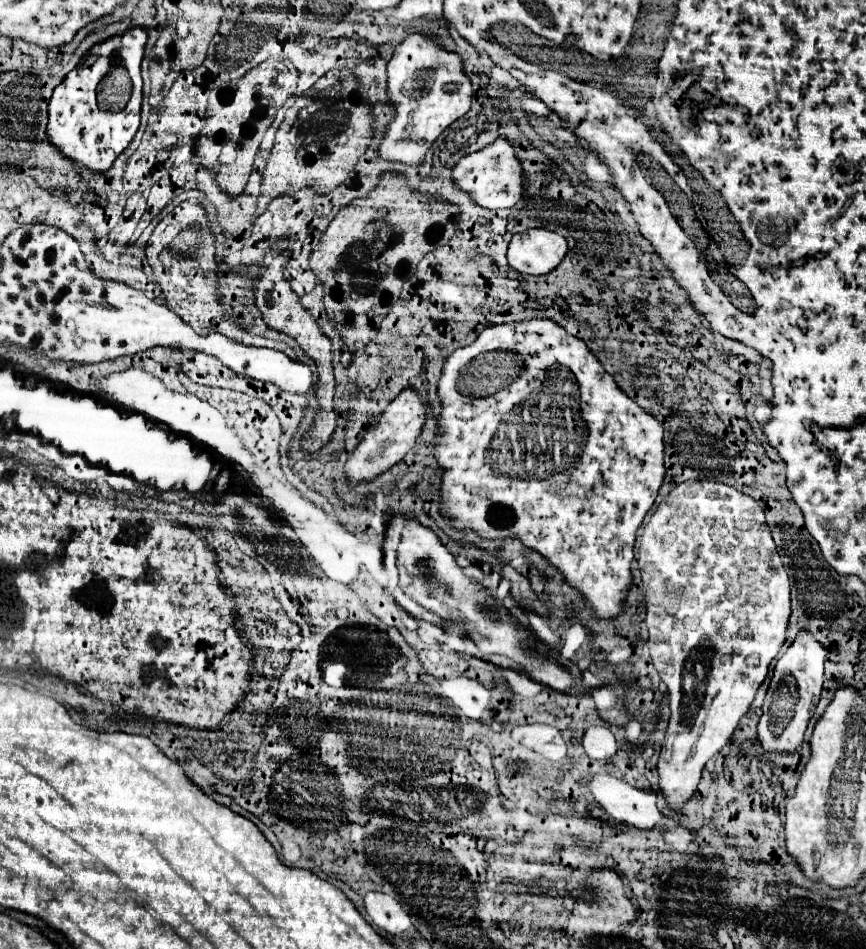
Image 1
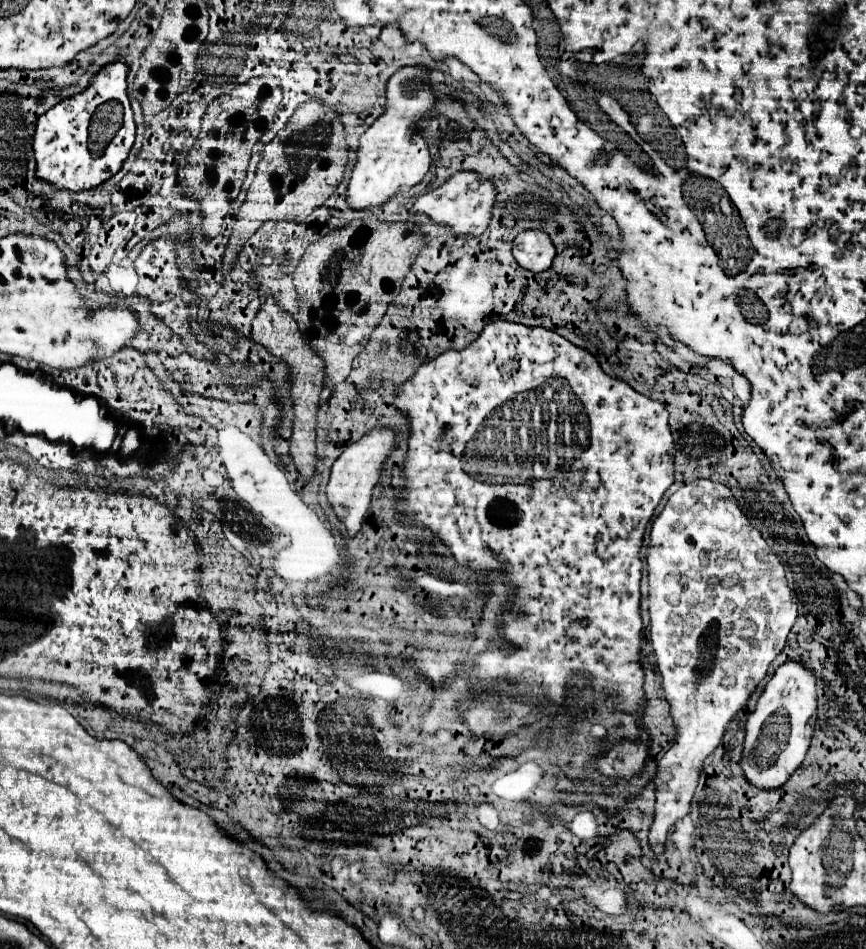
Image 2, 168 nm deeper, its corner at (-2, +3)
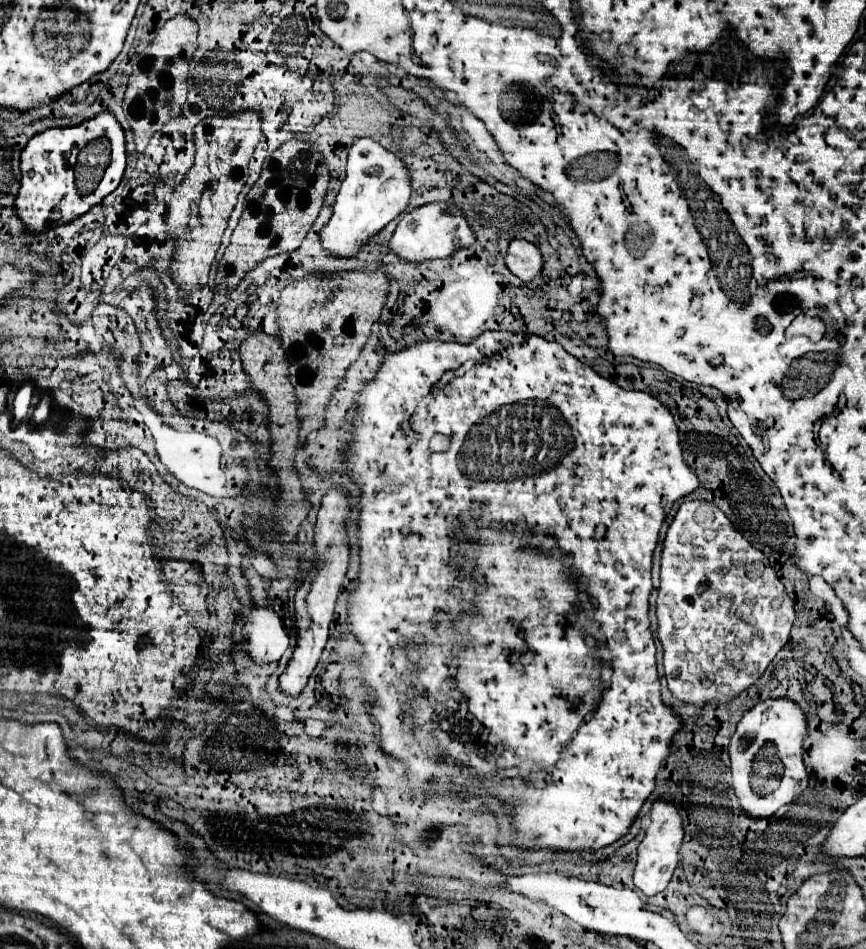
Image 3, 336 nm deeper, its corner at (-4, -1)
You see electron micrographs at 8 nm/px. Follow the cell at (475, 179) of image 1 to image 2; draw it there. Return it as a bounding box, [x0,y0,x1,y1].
[412,171,496,237]

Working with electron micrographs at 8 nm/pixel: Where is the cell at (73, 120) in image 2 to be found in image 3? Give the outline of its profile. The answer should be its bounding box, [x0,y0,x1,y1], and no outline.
[16,109,126,231]

